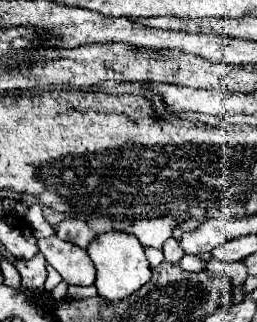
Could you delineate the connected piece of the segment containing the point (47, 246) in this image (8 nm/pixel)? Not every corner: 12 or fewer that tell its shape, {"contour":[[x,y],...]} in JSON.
{"contour":[[56,234],[38,240],[46,262],[66,284],[94,284],[84,248]]}

